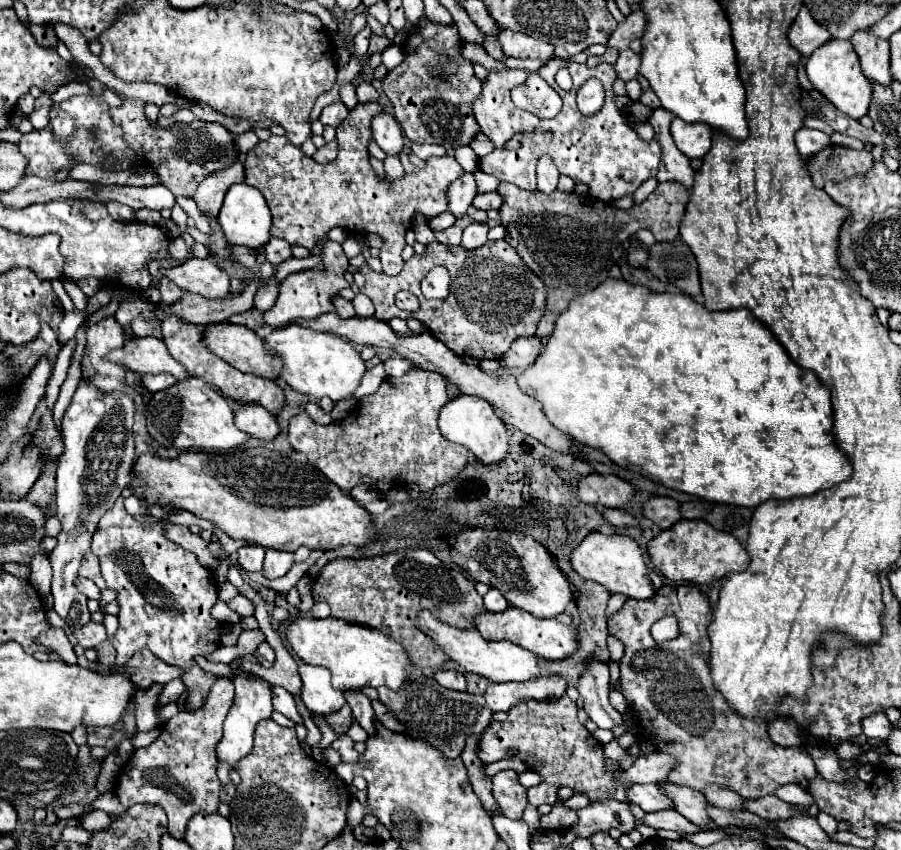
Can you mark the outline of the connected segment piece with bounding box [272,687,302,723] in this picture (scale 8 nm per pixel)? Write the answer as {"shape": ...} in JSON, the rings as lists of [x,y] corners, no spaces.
{"shape":[[[272,687],[272,705],[274,705],[276,711],[280,711],[282,715],[286,715],[294,723],[302,723],[302,717],[296,711],[294,697],[284,687]]]}

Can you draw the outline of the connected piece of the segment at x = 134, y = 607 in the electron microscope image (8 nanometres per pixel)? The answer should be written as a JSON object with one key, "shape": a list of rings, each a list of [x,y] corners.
{"shape":[[[118,497],[116,505],[98,521],[90,545],[100,559],[106,587],[120,593],[120,625],[112,641],[118,653],[116,663],[126,663],[138,649],[150,649],[164,663],[186,671],[182,675],[188,689],[186,709],[200,709],[216,675],[202,671],[192,657],[210,655],[218,647],[222,625],[210,615],[218,599],[218,585],[212,573],[196,561],[194,553],[168,541],[160,527],[140,525],[126,513],[122,501],[124,497]]]}

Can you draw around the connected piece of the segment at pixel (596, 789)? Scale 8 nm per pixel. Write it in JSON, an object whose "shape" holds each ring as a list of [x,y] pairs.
{"shape":[[[564,695],[556,703],[550,701],[526,701],[510,709],[506,721],[494,721],[480,739],[480,759],[488,765],[500,759],[506,759],[506,749],[518,749],[516,759],[524,761],[528,769],[540,773],[544,781],[528,789],[530,805],[554,805],[556,791],[560,787],[570,787],[576,793],[586,793],[590,801],[598,799],[616,799],[626,801],[626,789],[630,785],[616,783],[616,773],[606,771],[602,745],[588,733],[588,729],[576,719],[576,703]]]}

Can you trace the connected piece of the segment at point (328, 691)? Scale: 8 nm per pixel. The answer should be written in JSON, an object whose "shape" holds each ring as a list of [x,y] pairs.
{"shape":[[[302,663],[298,667],[298,673],[302,677],[302,701],[304,705],[320,715],[328,715],[334,711],[340,711],[340,707],[346,703],[342,691],[334,689],[330,683],[330,671],[316,665]]]}

